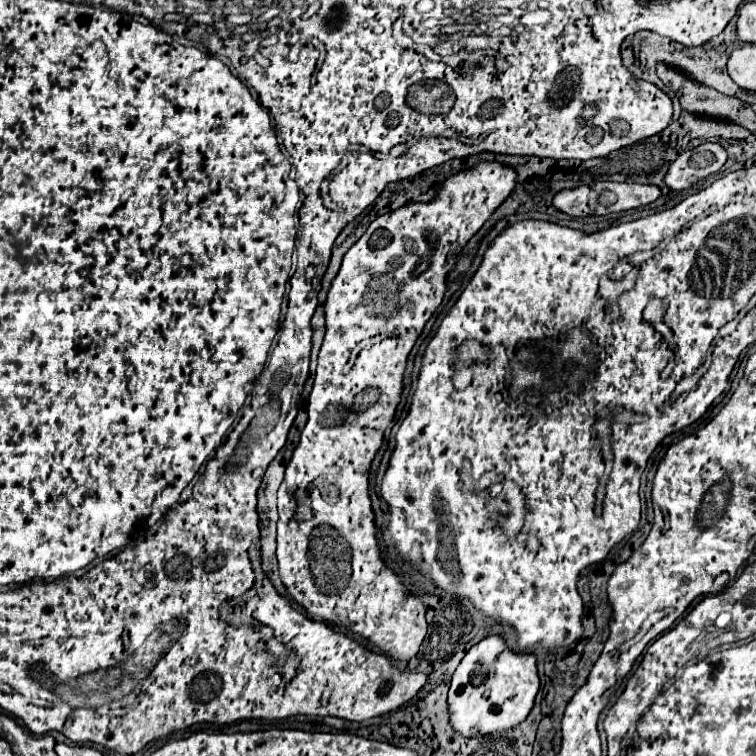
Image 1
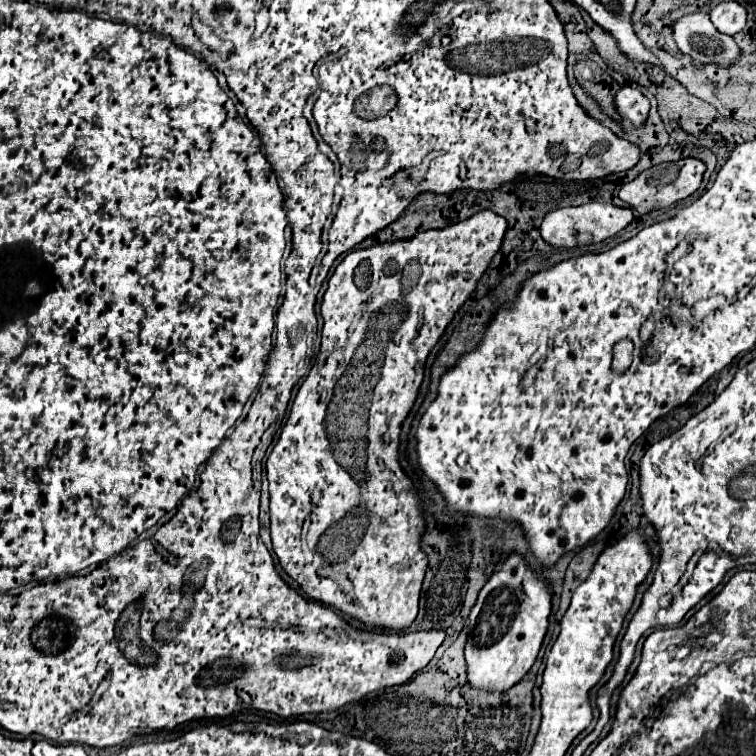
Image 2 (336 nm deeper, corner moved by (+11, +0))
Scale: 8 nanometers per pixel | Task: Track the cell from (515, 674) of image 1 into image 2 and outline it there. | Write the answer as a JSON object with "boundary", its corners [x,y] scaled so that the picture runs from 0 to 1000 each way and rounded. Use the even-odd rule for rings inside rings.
{"boundary":[[[677,731],[648,761],[622,811],[622,840],[616,851],[619,901],[627,911],[672,914],[706,880],[730,808],[728,771],[709,761],[696,742]]]}

